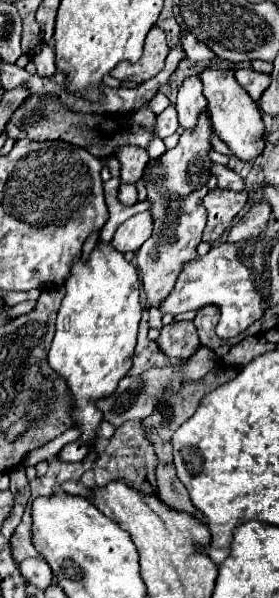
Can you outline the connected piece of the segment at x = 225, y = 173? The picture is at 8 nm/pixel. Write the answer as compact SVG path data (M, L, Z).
M212 164L210 172L216 174L220 188L226 188L226 190L232 190L232 192L242 192L242 190L246 188L246 186L244 186L244 178L240 178L240 176L238 176L234 170L230 170L228 166Z

